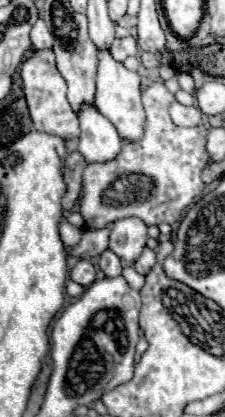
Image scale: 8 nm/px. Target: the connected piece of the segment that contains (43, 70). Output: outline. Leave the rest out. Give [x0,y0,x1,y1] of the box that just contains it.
[22,50,80,140]

